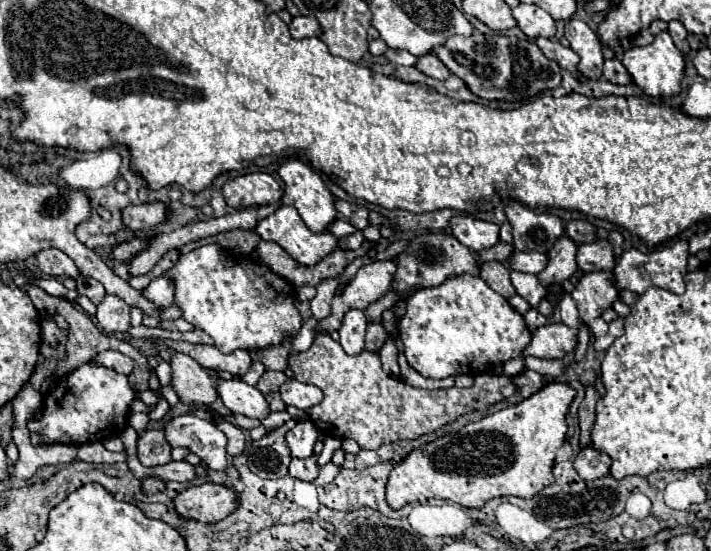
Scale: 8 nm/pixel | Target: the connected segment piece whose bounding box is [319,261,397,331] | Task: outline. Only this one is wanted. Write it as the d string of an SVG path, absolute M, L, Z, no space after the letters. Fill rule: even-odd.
M375 261L363 265L349 281L343 295L333 299L333 313L327 319L319 321L319 331L339 329L341 319L349 309L365 311L379 297L387 295L391 291L395 273L397 273L395 261Z

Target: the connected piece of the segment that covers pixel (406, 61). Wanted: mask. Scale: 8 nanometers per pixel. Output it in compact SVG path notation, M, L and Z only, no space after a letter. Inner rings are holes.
M387 49L385 51L385 57L389 61L395 61L399 65L415 65L417 63L417 57L411 55L409 51L403 51L403 49Z

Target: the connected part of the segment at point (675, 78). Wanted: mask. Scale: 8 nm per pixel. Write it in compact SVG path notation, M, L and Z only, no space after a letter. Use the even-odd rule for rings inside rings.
M667 31L655 35L655 41L651 45L627 49L623 53L621 63L633 77L633 83L649 97L667 99L681 91L681 77L685 75L685 59L683 59L683 53L675 47L675 43Z

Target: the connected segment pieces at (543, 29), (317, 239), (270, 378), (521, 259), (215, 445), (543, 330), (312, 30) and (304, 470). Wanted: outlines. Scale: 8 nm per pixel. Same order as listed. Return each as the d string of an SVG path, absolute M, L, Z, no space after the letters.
M519 3L515 9L513 9L513 17L519 25L519 29L533 41L537 37L553 37L557 31L555 31L555 21L553 17L543 11L541 7L537 5L525 5L525 3Z
M281 205L273 215L265 217L263 221L257 223L255 227L257 235L261 235L265 241L275 241L277 245L281 245L299 265L315 265L319 263L323 257L327 257L329 253L333 253L335 249L339 249L337 245L337 237L329 231L321 231L321 233L313 233L303 219L299 217L299 211L295 207L285 207Z
M265 371L265 375L259 379L259 383L255 385L261 393L269 393L269 391L275 391L275 389L279 389L287 379L291 379L291 377L285 377L285 373L283 371Z
M515 251L509 259L509 267L523 273L539 275L547 265L547 255L537 251Z
M181 415L165 427L165 435L171 447L189 449L201 461L205 461L207 467L227 467L227 437L211 421L197 415Z
M547 323L533 331L531 343L525 347L523 357L563 359L577 347L577 329L563 323Z
M293 17L289 25L289 33L293 39L303 39L303 37L317 37L321 33L321 27L315 19L311 17Z
M313 453L307 459L291 459L289 465L289 475L295 479L305 479L305 481L315 481L315 477L319 475L319 465L317 465L317 455Z

